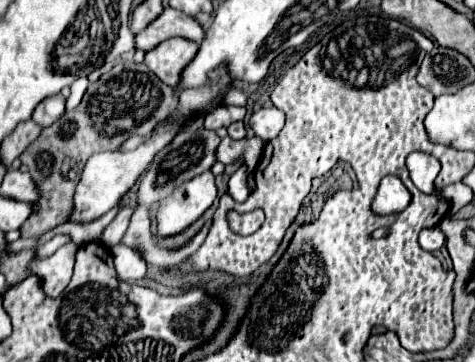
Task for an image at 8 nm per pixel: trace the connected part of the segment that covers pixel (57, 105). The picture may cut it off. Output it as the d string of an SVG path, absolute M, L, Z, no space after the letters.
M55 94L51 98L45 98L33 112L33 120L41 126L53 124L61 114L65 112L65 98L61 94Z

